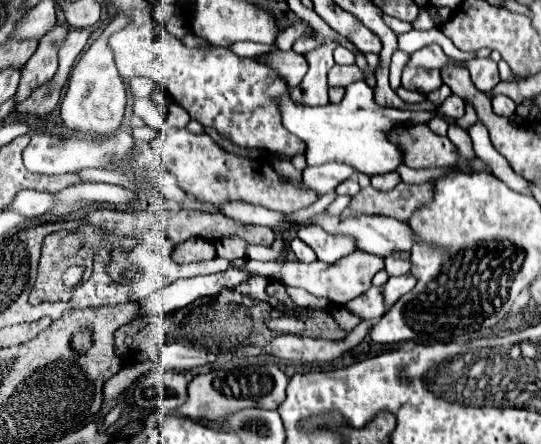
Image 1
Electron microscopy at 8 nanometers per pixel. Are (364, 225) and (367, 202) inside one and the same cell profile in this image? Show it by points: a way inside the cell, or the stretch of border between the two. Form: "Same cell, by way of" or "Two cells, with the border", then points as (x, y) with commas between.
Two cells, with the border (340, 216), (342, 221), (345, 221), (348, 217), (365, 215), (386, 216), (408, 223)

